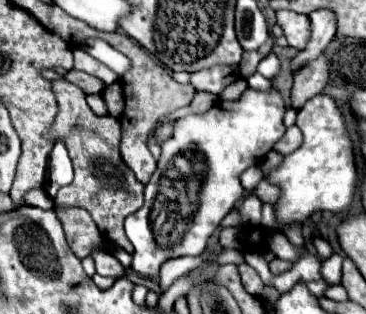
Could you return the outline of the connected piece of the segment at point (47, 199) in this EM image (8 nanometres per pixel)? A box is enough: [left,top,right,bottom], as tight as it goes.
[26,189,54,209]

